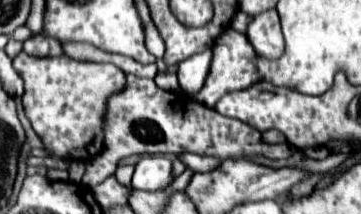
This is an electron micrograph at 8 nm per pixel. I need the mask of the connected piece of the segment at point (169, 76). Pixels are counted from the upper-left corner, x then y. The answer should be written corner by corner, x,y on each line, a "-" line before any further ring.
166,72
166,74
158,74
156,78
156,84
160,86
160,88
164,88
164,90
180,90
180,84
178,84
178,78
176,78
176,74
172,74
172,72

